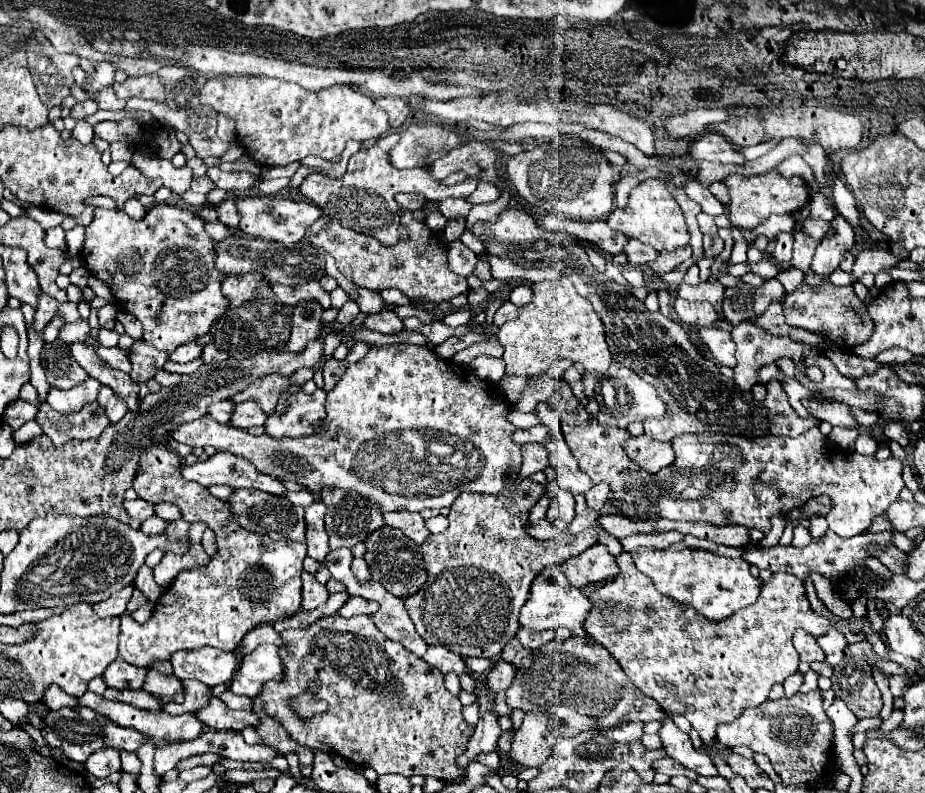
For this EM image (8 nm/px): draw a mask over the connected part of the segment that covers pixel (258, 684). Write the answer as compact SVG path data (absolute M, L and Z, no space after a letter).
M261 644L241 660L241 666L229 686L233 694L245 694L249 698L261 694L267 682L281 682L285 678L285 664L279 654L279 646Z

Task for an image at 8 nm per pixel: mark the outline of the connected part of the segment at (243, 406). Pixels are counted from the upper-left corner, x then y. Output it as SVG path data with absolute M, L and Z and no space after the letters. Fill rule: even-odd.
M253 400L241 402L235 406L235 412L231 416L231 424L237 428L251 428L251 426L261 426L265 422L267 414L261 410L261 406Z

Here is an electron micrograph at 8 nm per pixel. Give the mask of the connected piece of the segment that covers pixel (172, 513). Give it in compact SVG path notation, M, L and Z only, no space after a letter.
M157 504L157 506L155 506L155 514L169 522L169 520L179 518L179 508L173 506L173 504Z

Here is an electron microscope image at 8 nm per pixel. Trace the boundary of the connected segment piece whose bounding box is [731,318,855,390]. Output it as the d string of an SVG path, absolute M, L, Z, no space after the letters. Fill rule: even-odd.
M751 318L743 320L741 324L737 324L737 326L731 330L731 336L733 336L733 340L735 340L735 357L737 359L737 366L733 368L733 380L735 380L735 384L737 384L739 388L749 390L753 384L757 384L757 376L755 376L757 370L759 370L761 366L769 364L769 362L779 360L779 358L791 358L791 360L795 362L795 366L797 366L797 374L795 374L795 376L797 376L797 380L799 380L803 386L807 386L809 380L807 380L807 376L805 376L803 372L799 372L799 368L801 368L801 366L813 366L813 364L815 364L815 366L821 366L821 370L823 370L823 374L825 374L825 380L823 380L823 386L825 386L825 388L847 388L847 390L851 390L851 388L855 386L855 382L851 382L849 378L841 376L839 370L835 368L835 364L829 362L829 358L825 358L815 346L809 346L809 344L805 344L805 342L791 340L789 336L773 336L773 334L767 334L761 326L753 324Z

